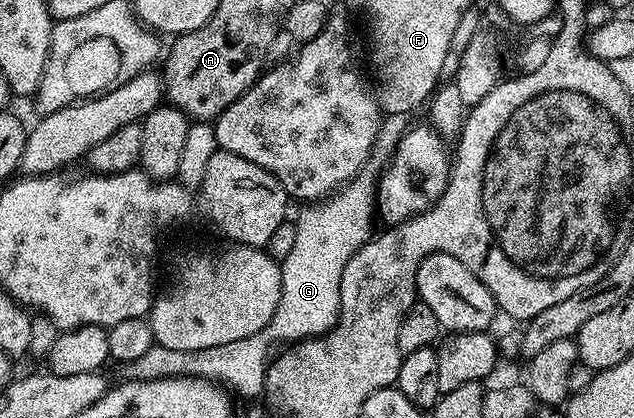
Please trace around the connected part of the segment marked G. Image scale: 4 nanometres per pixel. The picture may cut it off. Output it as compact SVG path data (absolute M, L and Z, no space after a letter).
M365 168L342 191L328 200L301 208L303 210L295 218L296 243L280 263L281 300L277 300L277 312L273 312L273 320L269 320L261 332L245 340L233 340L233 344L221 344L217 348L174 350L153 345L140 359L118 363L118 377L140 382L180 376L207 378L236 395L262 395L265 390L265 367L272 353L271 346L304 342L306 338L322 339L339 319L341 273L348 260L364 243L370 241L373 234L371 226L375 221L377 176L370 170Z

